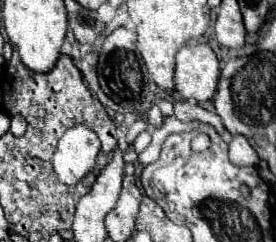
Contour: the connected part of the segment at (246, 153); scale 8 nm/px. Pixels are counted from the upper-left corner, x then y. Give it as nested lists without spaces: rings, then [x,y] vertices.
[[[235,135],[231,145],[229,145],[229,159],[235,165],[251,165],[257,167],[259,165],[259,157],[253,151],[253,147],[247,143],[247,139],[243,135]]]

